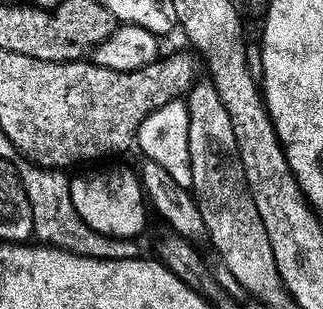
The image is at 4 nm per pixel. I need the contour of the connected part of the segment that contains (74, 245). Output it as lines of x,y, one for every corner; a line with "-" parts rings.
26,166
26,169
21,169
20,179
32,210
34,236
41,243
63,248
66,252
75,252
78,256
91,256
97,260
107,259
107,237
89,228
80,218
80,214
76,214
76,206
72,206
70,197
70,176
65,171

